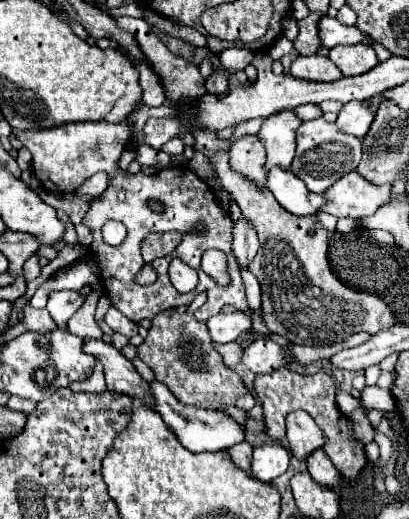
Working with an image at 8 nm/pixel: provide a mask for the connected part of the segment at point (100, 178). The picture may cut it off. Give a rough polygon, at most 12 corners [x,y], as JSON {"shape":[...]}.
{"shape":[[105,172],[91,176],[75,194],[101,195],[108,187]]}

